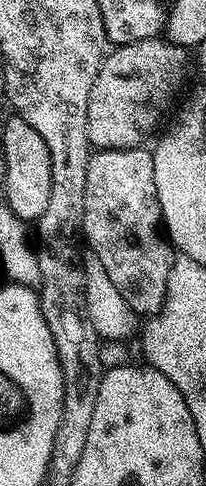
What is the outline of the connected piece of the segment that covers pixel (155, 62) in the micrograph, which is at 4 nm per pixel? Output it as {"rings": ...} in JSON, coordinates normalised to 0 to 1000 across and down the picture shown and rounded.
{"rings":[[[786,74],[728,76],[699,84],[665,88],[626,88],[621,93],[587,93],[544,99],[515,111],[490,130],[490,138],[471,146],[471,163],[451,163],[451,187],[432,187],[432,228],[422,230],[422,267],[432,270],[432,286],[447,300],[466,309],[485,307],[670,307],[699,296],[694,290],[752,263],[772,257],[772,247],[791,241],[791,230],[811,224],[811,214],[830,208],[830,198],[850,191],[850,181],[888,167],[888,156],[908,150],[908,109],[913,103],[883,93],[845,93],[835,84],[796,80]]]}

